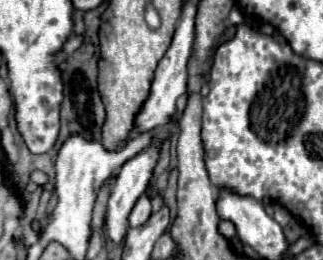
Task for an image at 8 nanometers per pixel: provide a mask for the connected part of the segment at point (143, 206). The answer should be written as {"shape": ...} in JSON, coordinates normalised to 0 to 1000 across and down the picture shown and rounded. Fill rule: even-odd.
{"shape":[[[437,750],[399,827],[399,873],[430,873],[467,835],[467,773],[455,750]]]}

